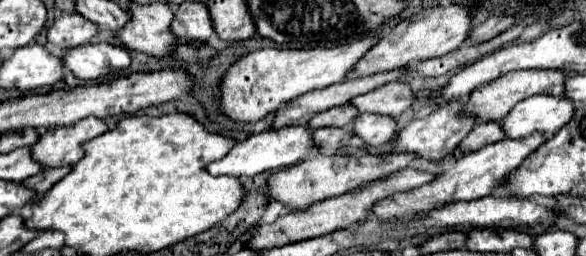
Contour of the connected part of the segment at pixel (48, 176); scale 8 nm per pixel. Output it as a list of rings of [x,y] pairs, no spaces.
[[[69,165],[67,167],[57,167],[57,169],[45,169],[45,171],[29,177],[29,179],[25,179],[23,183],[27,183],[27,187],[35,189],[39,195],[45,195],[59,179],[63,179],[69,173],[69,169],[71,169]]]

